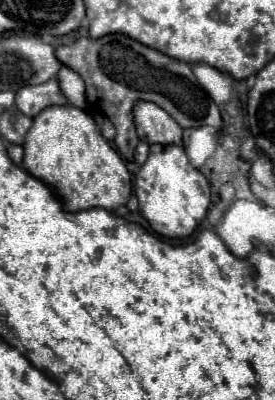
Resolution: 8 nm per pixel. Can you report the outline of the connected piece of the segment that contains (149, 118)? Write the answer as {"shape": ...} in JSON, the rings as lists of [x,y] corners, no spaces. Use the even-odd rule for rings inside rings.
{"shape":[[[139,101],[135,105],[135,125],[141,141],[153,145],[171,145],[183,143],[183,129],[155,103]]]}

